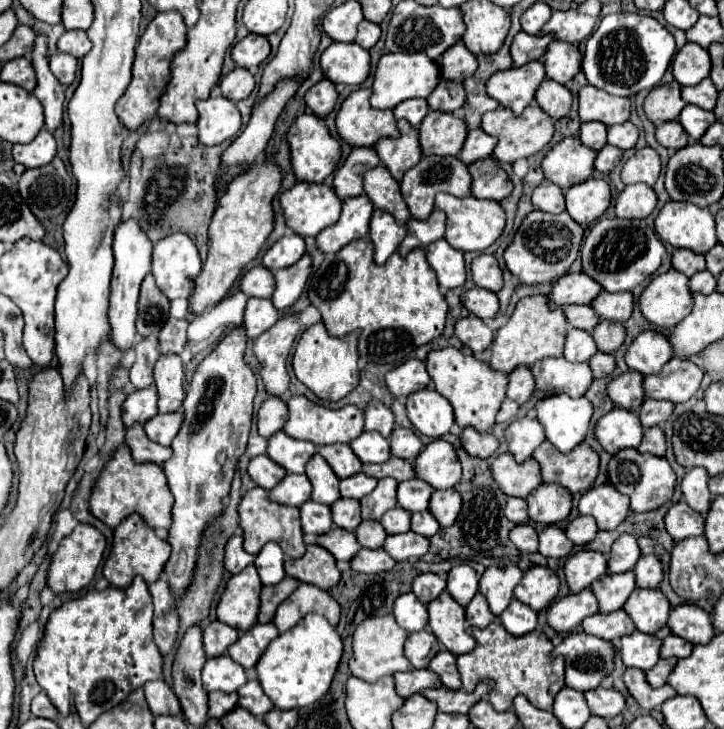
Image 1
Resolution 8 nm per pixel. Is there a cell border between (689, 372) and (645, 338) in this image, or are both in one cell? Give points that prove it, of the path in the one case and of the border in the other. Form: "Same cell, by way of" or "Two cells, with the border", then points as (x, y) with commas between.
Two cells, with the border (645, 377), (649, 376), (650, 374), (658, 374), (658, 372), (662, 371), (662, 368), (674, 356)

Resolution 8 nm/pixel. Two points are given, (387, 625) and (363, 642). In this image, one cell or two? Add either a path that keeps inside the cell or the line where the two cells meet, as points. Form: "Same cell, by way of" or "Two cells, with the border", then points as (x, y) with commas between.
Same cell, by way of (381, 643)

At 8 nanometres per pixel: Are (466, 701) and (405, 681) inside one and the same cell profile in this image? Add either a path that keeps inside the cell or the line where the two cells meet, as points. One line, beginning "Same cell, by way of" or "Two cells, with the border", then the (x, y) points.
Two cells, with the border (422, 693), (424, 690), (436, 689), (442, 687), (443, 685)

